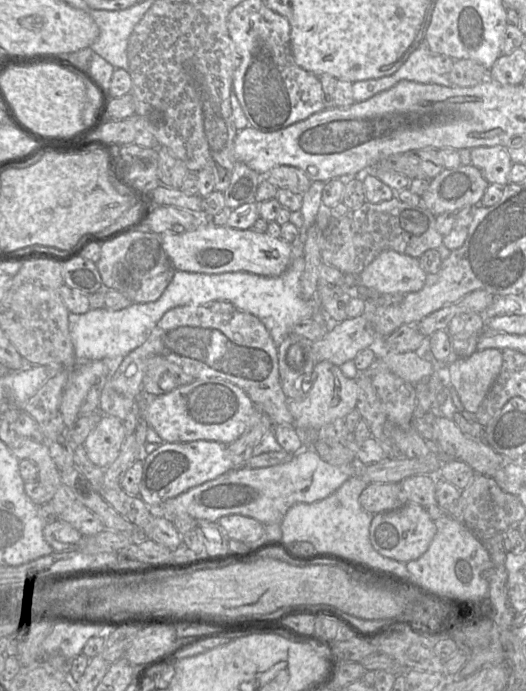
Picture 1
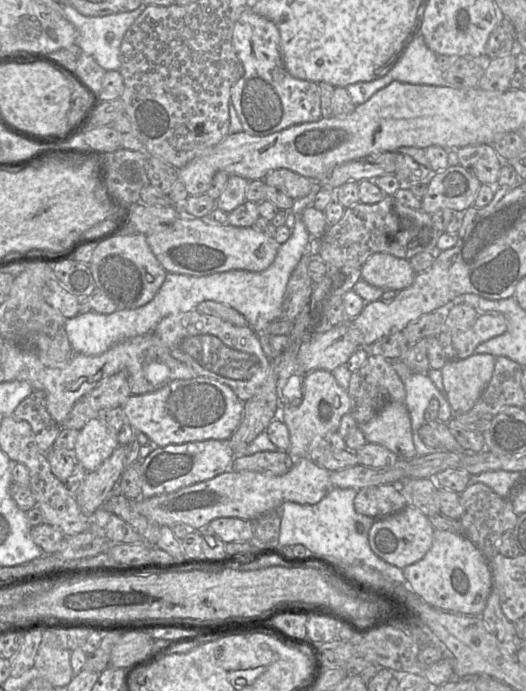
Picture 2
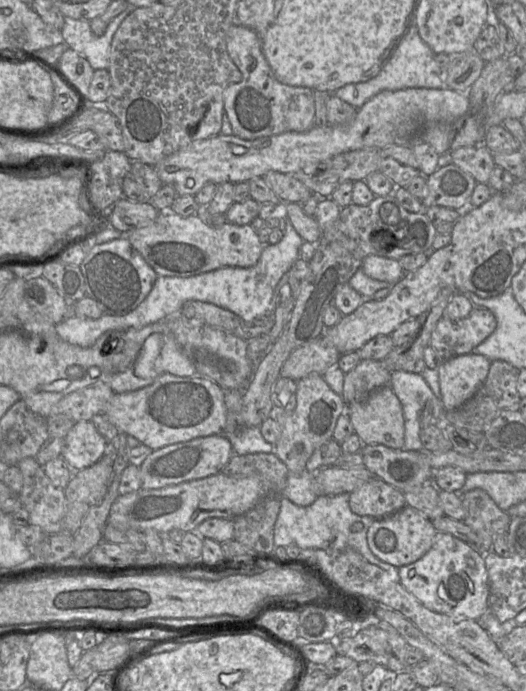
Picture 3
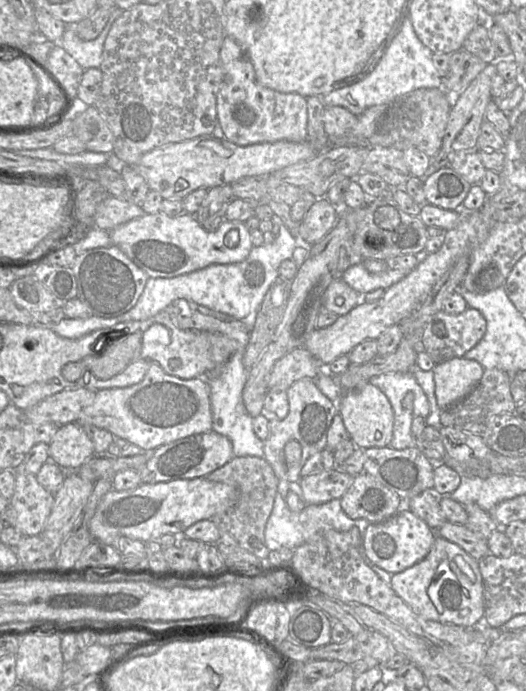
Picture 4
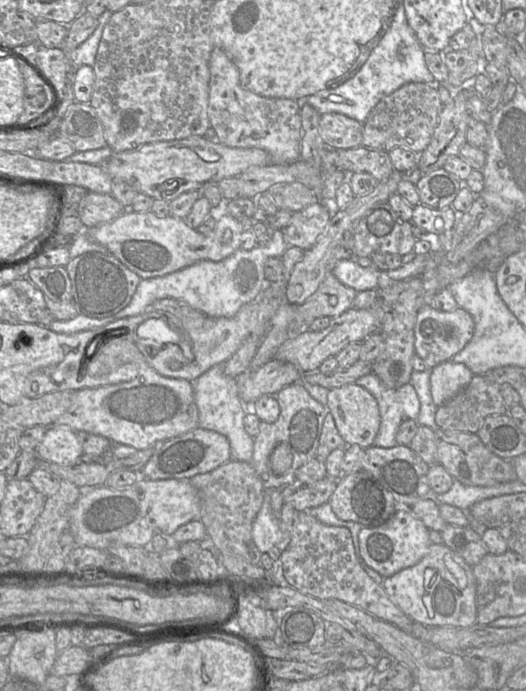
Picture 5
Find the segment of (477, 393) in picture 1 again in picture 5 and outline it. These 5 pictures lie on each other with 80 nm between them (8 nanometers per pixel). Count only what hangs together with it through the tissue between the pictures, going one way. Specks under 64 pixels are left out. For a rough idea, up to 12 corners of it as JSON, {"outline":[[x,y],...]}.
{"outline":[[445,361],[431,370],[437,406],[462,389],[474,374],[463,363]]}

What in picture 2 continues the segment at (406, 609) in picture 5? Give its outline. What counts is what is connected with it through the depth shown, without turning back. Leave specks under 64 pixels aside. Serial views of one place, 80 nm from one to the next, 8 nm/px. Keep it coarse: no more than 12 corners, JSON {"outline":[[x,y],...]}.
{"outline":[[435,530],[402,569],[429,605],[481,616],[489,561],[464,534]]}

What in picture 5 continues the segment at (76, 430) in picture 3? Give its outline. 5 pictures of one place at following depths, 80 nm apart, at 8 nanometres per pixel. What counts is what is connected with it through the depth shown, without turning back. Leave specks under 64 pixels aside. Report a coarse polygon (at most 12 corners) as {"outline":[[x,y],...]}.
{"outline":[[48,427],[35,453],[73,466],[84,458],[78,432]]}

